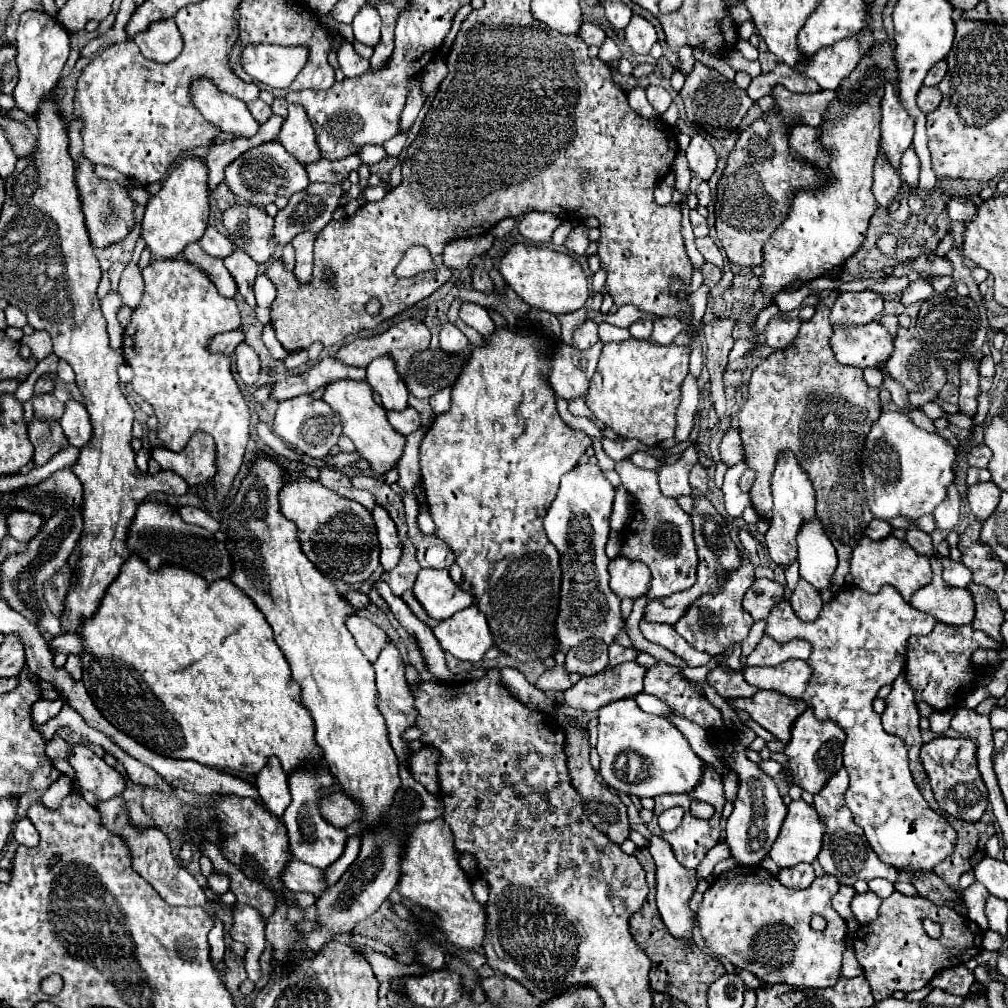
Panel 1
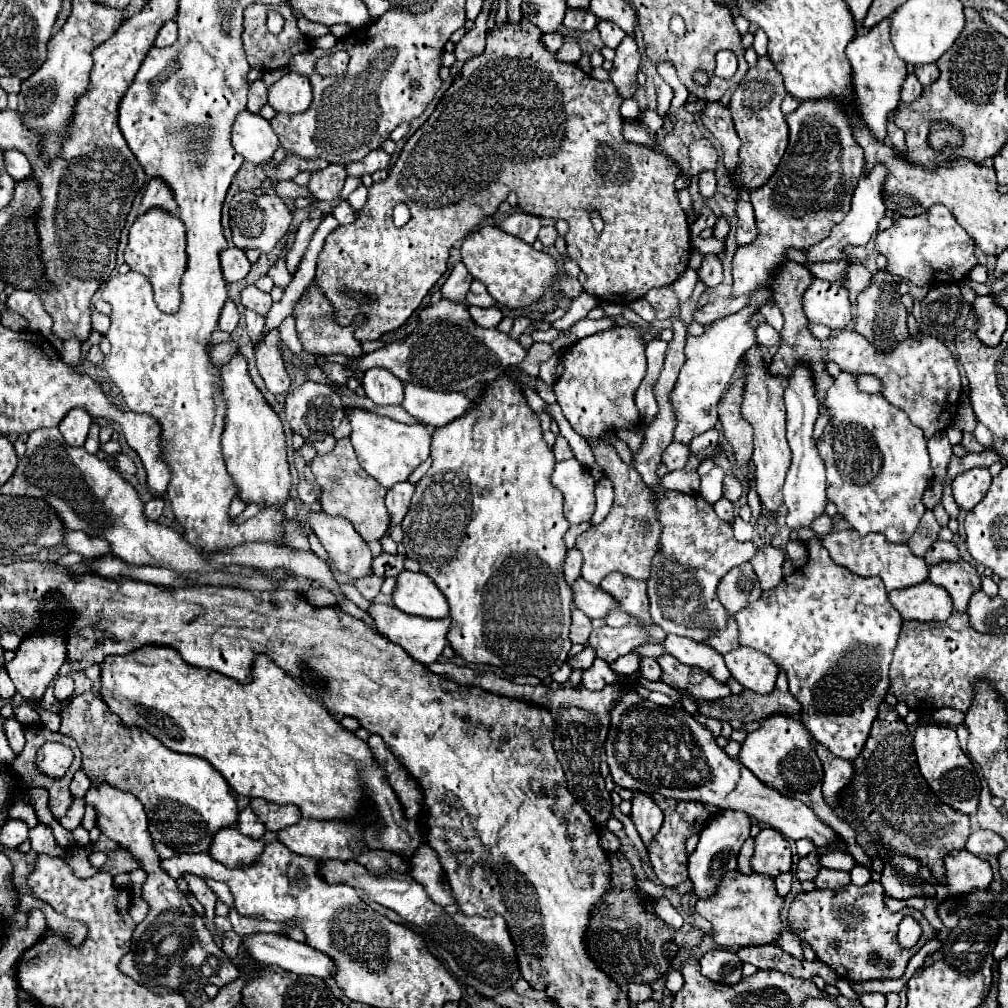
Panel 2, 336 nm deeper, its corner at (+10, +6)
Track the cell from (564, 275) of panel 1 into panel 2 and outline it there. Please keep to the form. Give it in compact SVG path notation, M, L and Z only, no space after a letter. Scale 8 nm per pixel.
M485 225L477 231L473 231L461 245L463 263L473 275L473 279L479 279L485 283L491 297L505 307L521 309L529 307L543 299L549 283L559 273L557 261L547 251L535 251L525 241L517 239L515 235L509 235L497 225Z

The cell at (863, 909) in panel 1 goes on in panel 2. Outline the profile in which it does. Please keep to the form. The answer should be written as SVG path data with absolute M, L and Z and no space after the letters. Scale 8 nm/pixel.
M821 869L819 875L815 877L815 885L819 889L841 889L851 885L851 877L845 871L835 871L835 869Z

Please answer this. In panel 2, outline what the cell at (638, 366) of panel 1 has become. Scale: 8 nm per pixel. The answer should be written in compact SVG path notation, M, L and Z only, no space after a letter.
M613 327L573 343L563 355L565 371L553 385L557 403L579 435L599 437L609 429L635 429L641 425L635 391L645 377L645 343L635 327Z

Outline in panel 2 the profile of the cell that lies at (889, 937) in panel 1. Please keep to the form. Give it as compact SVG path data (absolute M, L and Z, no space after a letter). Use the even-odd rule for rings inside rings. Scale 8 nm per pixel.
M869 881L863 887L847 885L835 891L815 889L809 893L799 893L789 909L789 921L793 921L793 925L799 929L801 939L807 941L815 949L819 961L833 967L839 973L839 977L845 977L851 983L903 977L911 955L925 941L937 937L939 933L937 929L929 925L925 915L913 907L903 907L895 913L887 909L885 889L881 887L879 881ZM905 915L913 915L923 927L923 937L913 949L903 949L895 937L895 923L899 923ZM833 941L839 941L839 951L833 951ZM875 951L881 957L877 967L869 961L869 955Z

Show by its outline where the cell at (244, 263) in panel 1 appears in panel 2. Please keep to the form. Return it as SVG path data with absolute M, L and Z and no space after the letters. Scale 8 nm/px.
M245 311L245 325L247 325L247 333L249 337L253 339L253 343L259 343L261 341L261 331L263 331L263 325L265 325L265 317L263 315L257 315L255 311Z

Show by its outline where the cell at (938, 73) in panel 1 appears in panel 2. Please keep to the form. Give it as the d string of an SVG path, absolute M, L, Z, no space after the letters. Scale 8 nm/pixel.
M935 63L917 65L915 67L915 75L917 75L917 79L919 79L921 85L931 85L939 77L939 67Z

